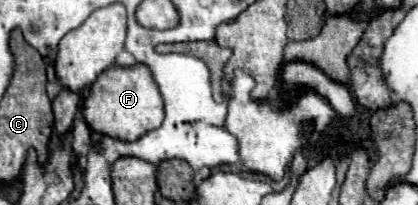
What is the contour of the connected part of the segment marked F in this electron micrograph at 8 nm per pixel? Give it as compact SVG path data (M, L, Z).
M136 64L134 68L112 66L98 74L96 82L88 88L82 100L82 114L86 124L100 134L134 142L146 132L158 128L164 120L164 102L158 92L158 86L152 78L152 72L144 64Z

